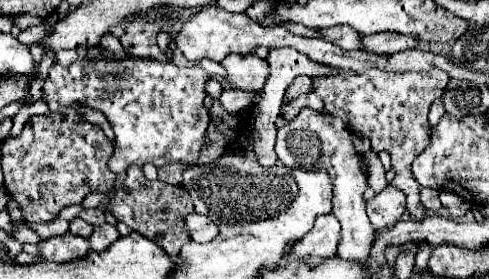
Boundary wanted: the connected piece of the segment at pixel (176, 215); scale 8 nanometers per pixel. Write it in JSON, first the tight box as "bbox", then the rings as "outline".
{"bbox":[109,165,193,257],"outline":[[[131,165],[127,169],[127,177],[123,181],[123,187],[119,187],[111,201],[109,201],[111,213],[127,223],[133,231],[141,233],[143,237],[149,237],[153,243],[161,245],[169,257],[177,257],[181,247],[189,243],[189,231],[185,229],[185,217],[193,211],[193,201],[187,195],[187,191],[179,185],[169,185],[163,181],[149,181],[145,179],[143,171],[137,169],[137,165]]]}

